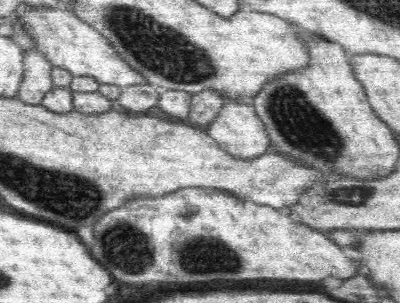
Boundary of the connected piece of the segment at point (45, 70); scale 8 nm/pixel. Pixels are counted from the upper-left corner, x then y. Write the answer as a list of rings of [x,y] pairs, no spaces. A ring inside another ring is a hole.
[[[39,49],[23,51],[24,73],[16,98],[24,104],[41,106],[45,94],[54,88],[51,61]]]

